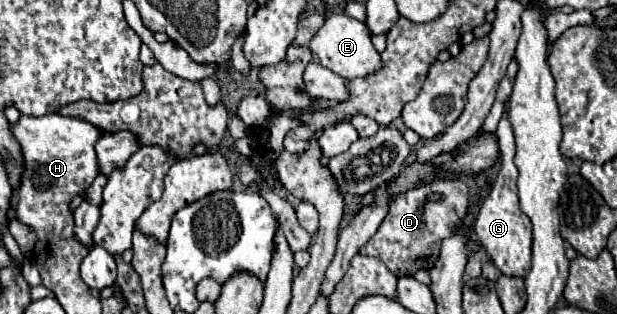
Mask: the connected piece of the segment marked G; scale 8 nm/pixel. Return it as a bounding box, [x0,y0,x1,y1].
[474,113,532,277]

